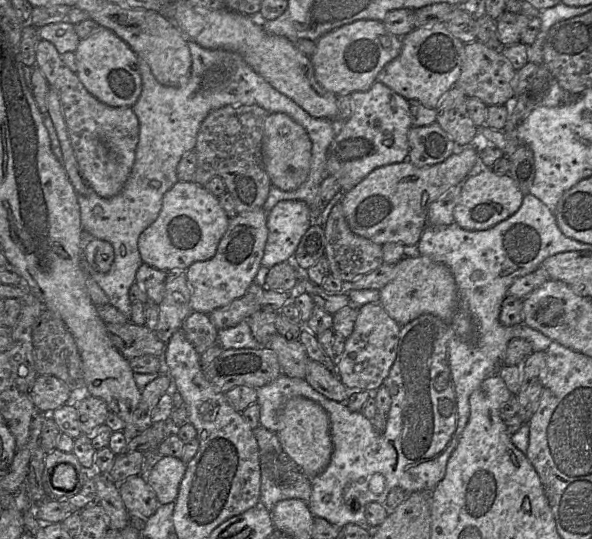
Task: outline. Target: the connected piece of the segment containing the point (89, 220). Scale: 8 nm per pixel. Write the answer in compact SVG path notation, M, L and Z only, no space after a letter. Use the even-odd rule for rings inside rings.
M190 39L188 45L192 57L191 73L187 82L178 87L160 84L148 63L143 58L138 58L142 91L132 108L139 120L139 141L134 165L121 191L111 198L102 198L92 189L86 194L77 194L82 229L94 238L112 244L115 255L112 266L106 273L95 271L86 260L84 251L81 265L106 293L109 304L117 308L129 321L132 312L129 289L136 281L136 272L143 263L138 249L138 238L157 219L164 194L178 182L177 165L185 153L195 149L200 126L210 112L227 105L258 105L269 113L288 115L308 133L312 143L308 178L294 191L283 191L272 185L263 206L266 212L270 212L282 200L304 201L310 207L322 181L328 176L327 152L336 135L335 120L310 116L292 99L258 75L239 53L224 49L206 49Z

